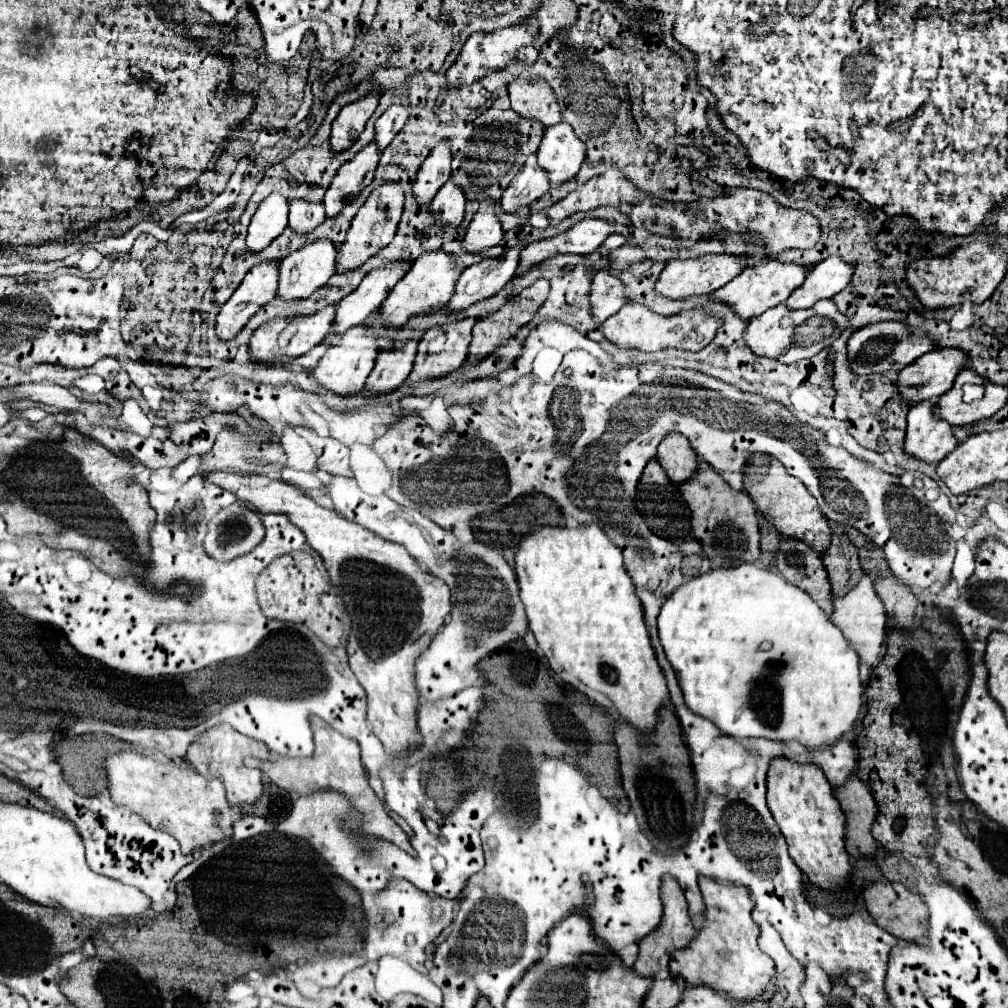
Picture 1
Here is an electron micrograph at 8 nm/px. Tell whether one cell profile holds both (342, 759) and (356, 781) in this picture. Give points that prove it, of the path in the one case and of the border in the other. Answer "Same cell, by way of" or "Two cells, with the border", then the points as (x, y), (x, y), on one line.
Same cell, by way of (345, 774)

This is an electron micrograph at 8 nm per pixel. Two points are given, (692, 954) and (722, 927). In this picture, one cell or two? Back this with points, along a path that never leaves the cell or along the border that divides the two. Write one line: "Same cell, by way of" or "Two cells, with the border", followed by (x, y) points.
Same cell, by way of (707, 943)

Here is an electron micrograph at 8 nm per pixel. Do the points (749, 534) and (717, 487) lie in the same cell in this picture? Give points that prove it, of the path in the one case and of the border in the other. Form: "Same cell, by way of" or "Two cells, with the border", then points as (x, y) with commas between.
Same cell, by way of (732, 511)

